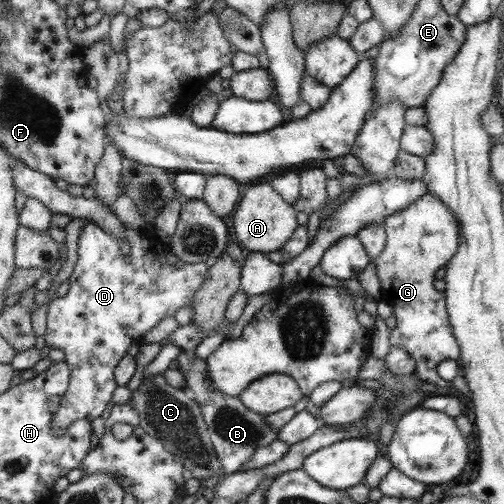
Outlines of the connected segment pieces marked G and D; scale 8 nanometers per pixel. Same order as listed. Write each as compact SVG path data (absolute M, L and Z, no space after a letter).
M426 192L417 201L412 202L406 209L390 214L382 221L386 234L384 249L377 258L373 258L376 274L380 284L379 300L387 303L392 308L395 316L395 326L389 331L389 346L398 346L404 350L414 362L412 372L420 382L433 384L438 389L451 386L450 382L441 379L435 368L443 360L461 360L461 351L457 339L454 338L453 329L447 320L446 303L444 295L433 287L435 272L444 268L447 262L454 257L458 249L459 227L458 219L440 199Z
M94 223L83 225L78 235L77 261L73 271L67 279L69 288L61 297L56 297L46 306L46 329L43 334L44 344L51 348L58 348L64 354L63 362L70 367L69 388L66 390L62 402L58 406L51 422L54 434L64 434L72 422L79 419L89 421L99 416L105 416L111 405L109 399L113 390L117 388L114 370L118 362L127 354L127 348L149 332L161 318L173 316L175 310L190 306L195 292L205 280L208 267L202 263L188 264L180 262L175 254L167 256L167 244L161 244L157 236L153 240L145 240L141 232L123 224L123 236L130 254L121 254L120 242L107 234L102 227Z

